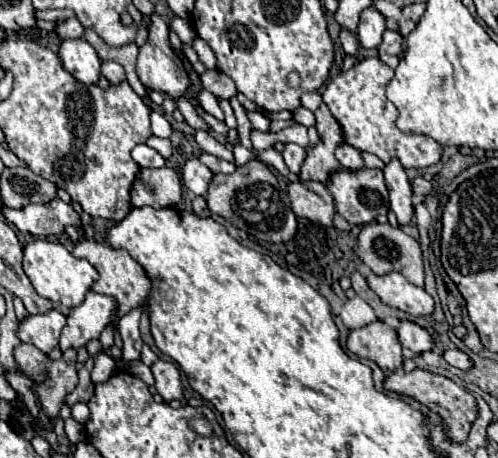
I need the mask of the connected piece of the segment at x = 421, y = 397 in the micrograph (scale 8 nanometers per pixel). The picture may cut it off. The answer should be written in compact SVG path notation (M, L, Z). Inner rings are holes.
M416 368L414 372L410 374L404 374L404 376L396 376L396 374L390 374L384 382L384 386L388 390L394 390L394 392L400 392L400 394L406 394L406 396L412 396L416 398L418 402L422 402L424 406L428 406L430 410L434 410L448 426L448 434L452 440L466 440L468 438L468 432L470 432L470 426L474 424L476 416L478 416L478 404L476 404L476 398L466 392L464 388L460 388L456 382L452 382L450 378L446 376L438 376L438 374L432 374L432 372L426 372L426 370L420 370Z

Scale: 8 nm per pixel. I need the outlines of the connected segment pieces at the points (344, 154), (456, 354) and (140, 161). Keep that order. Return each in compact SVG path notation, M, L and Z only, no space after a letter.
M342 144L342 146L338 146L338 150L336 150L336 158L338 158L342 170L346 170L346 172L356 172L356 170L360 170L360 168L364 166L360 152L358 152L356 148L352 148L350 144Z
M446 350L446 352L444 352L444 360L446 360L450 366L460 368L460 370L470 370L470 368L474 366L472 360L470 360L464 352L460 352L460 350Z
M138 144L138 148L134 148L134 152L132 152L132 158L140 168L162 168L162 166L166 166L164 158L156 150L148 148L146 144Z

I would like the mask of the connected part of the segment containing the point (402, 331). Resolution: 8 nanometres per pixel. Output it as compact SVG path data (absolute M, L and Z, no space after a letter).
M402 320L398 328L398 340L404 348L410 348L414 354L422 354L428 350L434 350L432 336L418 324L410 320Z

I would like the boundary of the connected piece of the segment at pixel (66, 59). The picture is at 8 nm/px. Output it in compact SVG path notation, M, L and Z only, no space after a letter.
M84 38L64 40L60 44L60 60L64 68L82 84L98 84L102 76L100 72L102 60Z

